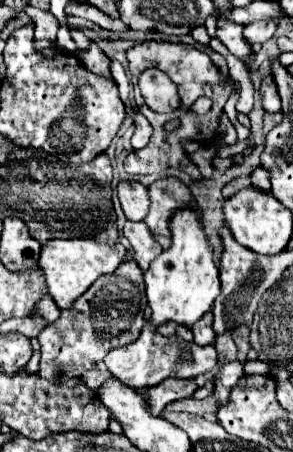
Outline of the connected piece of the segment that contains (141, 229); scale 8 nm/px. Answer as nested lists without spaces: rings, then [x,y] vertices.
[[[126,221],[122,233],[130,241],[130,245],[134,247],[132,257],[136,257],[136,263],[142,267],[142,271],[146,271],[150,261],[162,253],[162,247],[152,239],[146,223],[142,223],[142,221],[138,221],[138,223]]]

